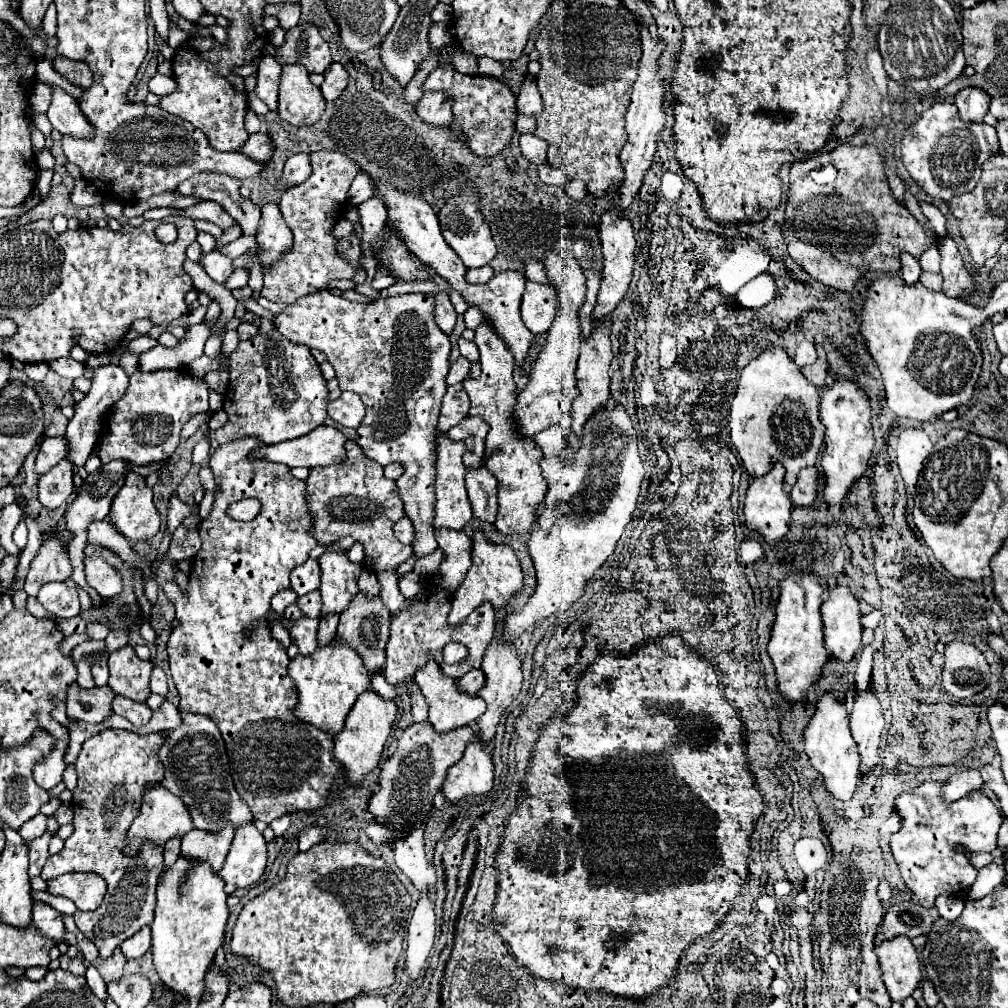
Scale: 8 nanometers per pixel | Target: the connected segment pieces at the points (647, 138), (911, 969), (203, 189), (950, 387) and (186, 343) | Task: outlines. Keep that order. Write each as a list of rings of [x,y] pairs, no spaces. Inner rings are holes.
[[[646,26],[640,30],[640,36],[642,36],[642,50],[644,50],[644,54],[642,54],[640,68],[638,68],[638,80],[632,86],[632,104],[628,106],[628,112],[626,112],[626,126],[624,126],[624,130],[626,130],[628,138],[626,138],[624,148],[620,152],[620,164],[624,168],[624,182],[618,188],[616,206],[622,212],[628,210],[628,206],[634,200],[634,196],[638,194],[638,190],[642,186],[642,180],[644,180],[644,174],[646,174],[646,170],[652,164],[652,156],[656,152],[658,134],[664,128],[664,112],[662,112],[664,88],[662,88],[662,78],[658,74],[658,60],[660,60],[660,54],[666,50],[666,42],[664,40],[652,40]]]
[[[896,936],[874,948],[884,986],[892,1002],[904,1002],[922,980],[918,952],[906,936]]]
[[[202,172],[196,176],[190,176],[176,188],[184,196],[198,196],[204,200],[218,202],[240,226],[244,236],[254,236],[260,220],[260,208],[244,200],[238,192],[240,180],[232,180],[232,176],[220,176],[216,172]]]
[[[898,274],[874,280],[868,286],[868,294],[864,300],[860,334],[884,380],[888,408],[896,416],[926,422],[930,418],[942,416],[952,408],[966,406],[974,394],[974,384],[980,376],[982,366],[982,350],[972,338],[972,328],[980,328],[982,322],[988,320],[994,312],[998,310],[990,308],[990,304],[986,308],[976,308],[964,300],[948,298],[944,292],[932,292],[920,282],[906,286]]]
[[[202,322],[196,326],[190,326],[186,336],[174,346],[174,348],[164,348],[164,346],[156,346],[148,352],[142,352],[138,358],[138,368],[142,372],[156,372],[156,370],[182,370],[186,368],[194,358],[202,356],[204,344],[210,336],[210,328],[214,324]]]

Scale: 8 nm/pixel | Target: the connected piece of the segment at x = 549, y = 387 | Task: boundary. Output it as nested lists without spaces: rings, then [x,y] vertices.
[[[552,250],[548,252],[544,260],[544,268],[548,276],[554,282],[554,288],[558,292],[558,312],[556,318],[546,332],[546,344],[542,344],[542,350],[532,364],[532,374],[526,384],[526,388],[518,394],[518,404],[516,404],[516,422],[518,430],[522,436],[534,436],[540,430],[560,424],[564,428],[570,428],[572,422],[572,402],[578,394],[576,390],[576,380],[574,380],[574,370],[576,370],[576,360],[580,354],[580,326],[578,326],[578,310],[584,304],[586,298],[586,278],[574,260],[574,256],[568,250]]]

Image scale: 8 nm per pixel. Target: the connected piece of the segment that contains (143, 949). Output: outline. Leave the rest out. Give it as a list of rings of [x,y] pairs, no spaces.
[[[144,926],[142,930],[138,930],[132,938],[124,940],[120,944],[120,950],[124,956],[128,958],[136,958],[136,956],[144,956],[150,950],[150,926]]]

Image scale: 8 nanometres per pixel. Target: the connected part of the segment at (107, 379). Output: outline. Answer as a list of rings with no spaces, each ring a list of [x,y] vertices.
[[[102,366],[98,370],[94,370],[94,380],[92,380],[92,388],[90,392],[86,394],[86,398],[76,404],[76,414],[74,418],[68,422],[68,430],[66,430],[66,440],[68,440],[68,462],[74,466],[74,468],[80,468],[86,464],[88,456],[92,454],[94,450],[94,444],[98,440],[98,434],[100,434],[100,428],[102,428],[102,418],[108,416],[108,408],[120,400],[120,396],[124,396],[126,388],[128,388],[128,374],[120,368],[120,366]]]

